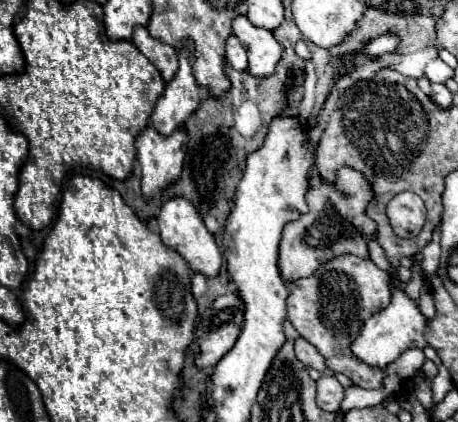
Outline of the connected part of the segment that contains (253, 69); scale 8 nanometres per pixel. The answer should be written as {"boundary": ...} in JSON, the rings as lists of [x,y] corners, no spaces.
{"boundary":[[[237,16],[233,20],[233,34],[249,54],[249,74],[255,78],[271,76],[283,52],[283,46],[273,38],[273,34],[269,30],[255,28],[245,16]]]}

